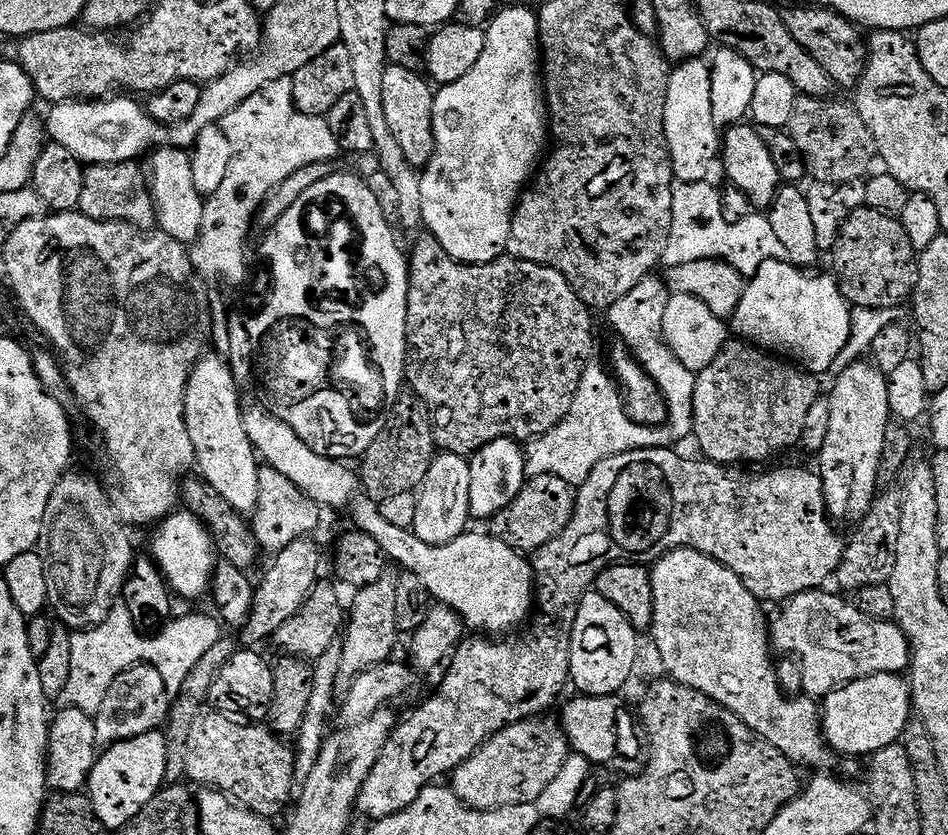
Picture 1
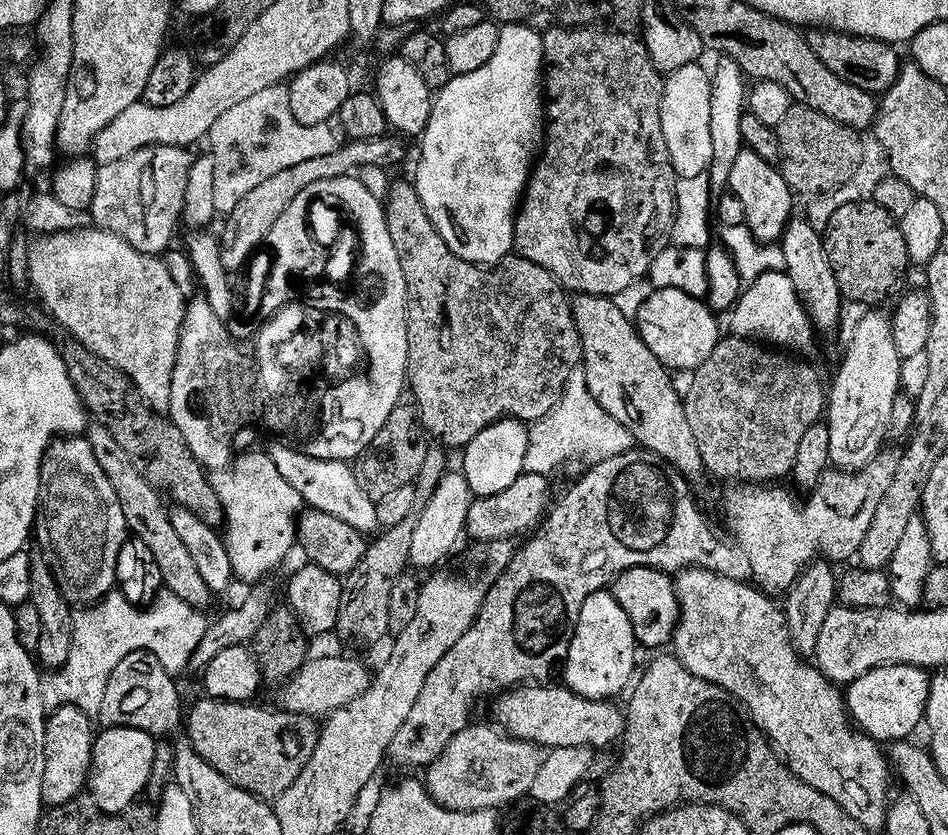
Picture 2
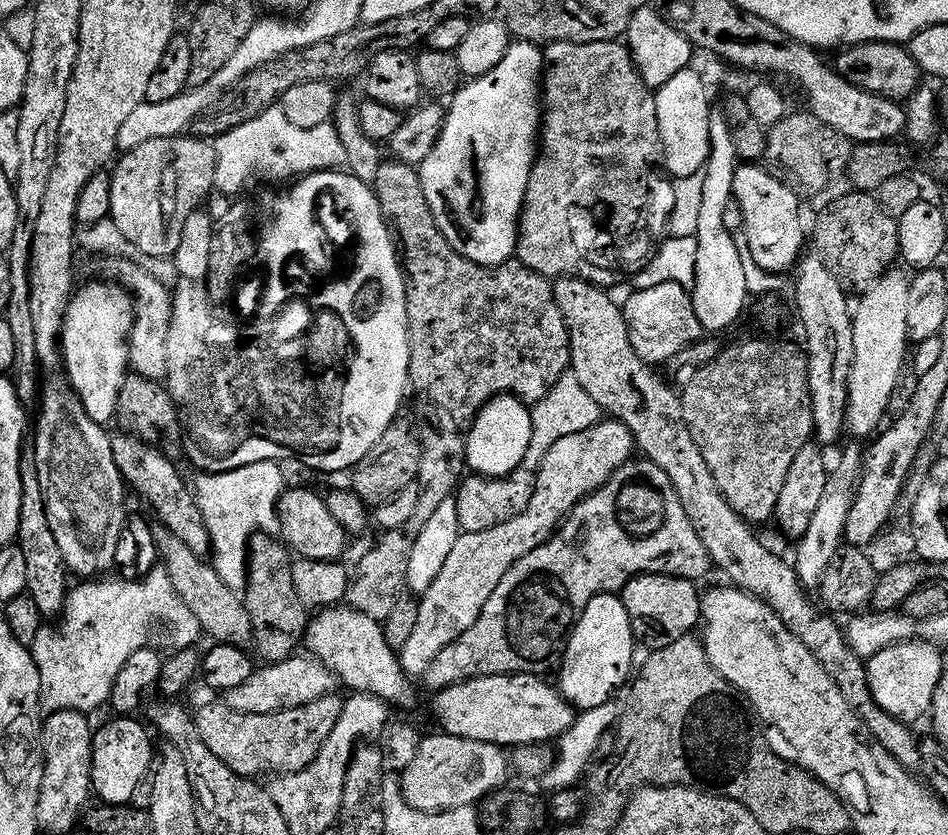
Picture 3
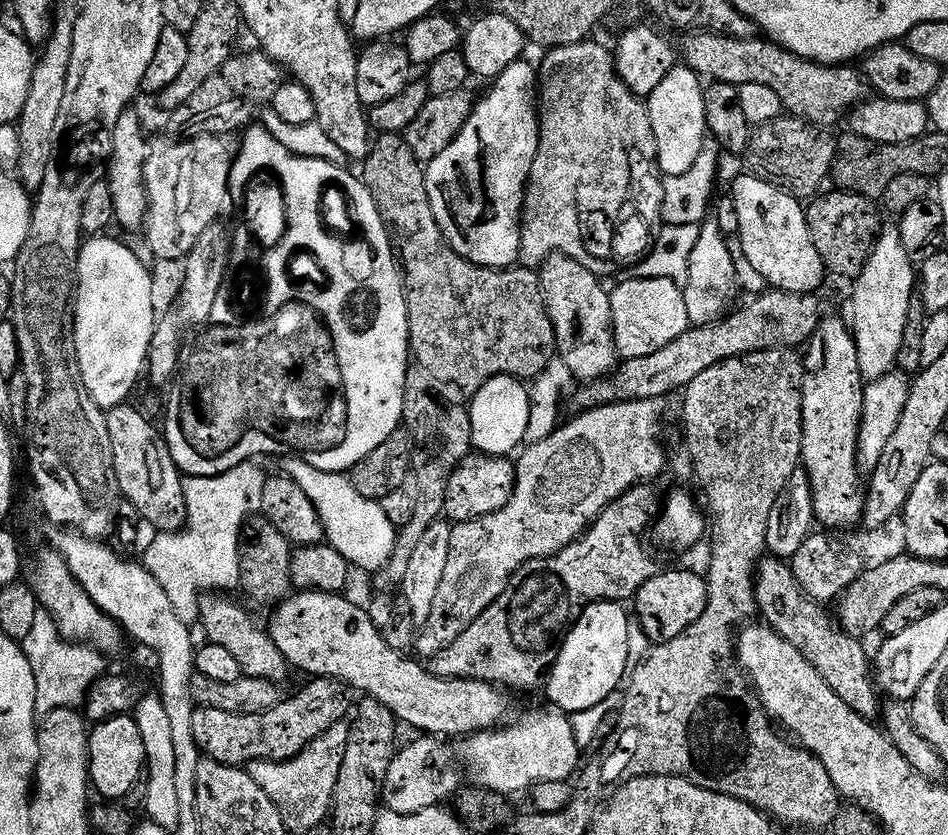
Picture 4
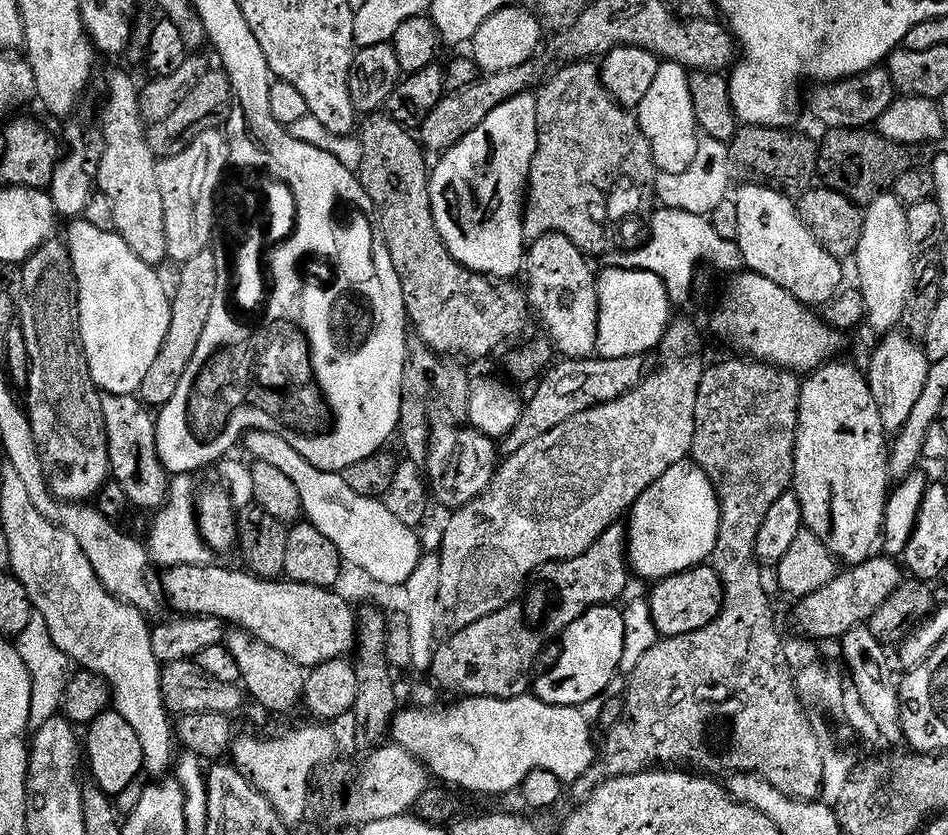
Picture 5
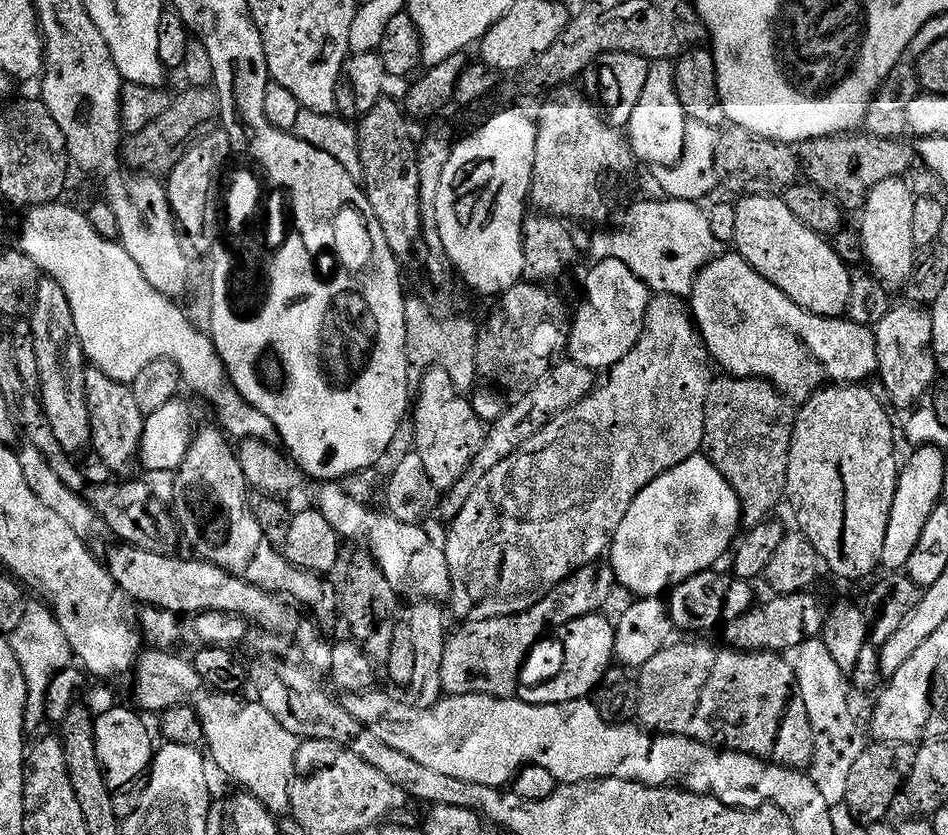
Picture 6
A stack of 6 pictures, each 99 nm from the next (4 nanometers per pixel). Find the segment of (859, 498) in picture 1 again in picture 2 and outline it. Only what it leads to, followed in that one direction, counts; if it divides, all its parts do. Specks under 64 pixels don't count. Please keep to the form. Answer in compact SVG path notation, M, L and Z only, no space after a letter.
M880 310L869 311L854 338L847 341L844 361L826 396L826 423L830 430L830 464L836 470L864 468L885 447L887 423L900 391L900 355L894 346L892 322Z

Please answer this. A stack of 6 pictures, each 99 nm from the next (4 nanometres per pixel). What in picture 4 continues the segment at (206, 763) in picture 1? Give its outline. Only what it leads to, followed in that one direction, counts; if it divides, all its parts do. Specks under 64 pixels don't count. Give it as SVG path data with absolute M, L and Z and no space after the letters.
M312 678L301 692L281 699L278 706L262 714L226 714L226 710L197 707L194 714L194 742L209 760L220 764L247 766L256 760L293 760L318 737L326 734L330 726L345 723L350 712L350 689L340 680Z

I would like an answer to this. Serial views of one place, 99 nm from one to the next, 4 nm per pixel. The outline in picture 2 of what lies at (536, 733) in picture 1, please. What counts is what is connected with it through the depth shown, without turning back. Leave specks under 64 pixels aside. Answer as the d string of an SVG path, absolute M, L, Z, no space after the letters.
M473 723L462 730L462 734L446 746L442 758L428 767L426 783L434 802L455 812L490 812L507 809L531 793L534 778L538 778L541 749L525 740L515 740L499 727L489 724Z

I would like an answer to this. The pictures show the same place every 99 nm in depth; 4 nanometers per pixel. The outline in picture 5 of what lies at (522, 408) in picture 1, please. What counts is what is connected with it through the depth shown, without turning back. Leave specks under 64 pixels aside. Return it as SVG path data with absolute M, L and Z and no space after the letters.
M372 114L367 117L368 120L359 125L358 139L362 146L362 166L358 173L360 185L366 190L366 194L370 198L370 202L374 202L374 210L376 211L375 219L378 221L378 227L382 230L386 246L390 250L390 262L394 262L394 270L398 274L398 278L402 282L402 294L404 295L404 305L408 311L408 319L411 327L414 329L415 335L422 338L422 342L426 342L426 346L430 346L430 350L434 350L436 355L441 358L460 358L456 356L465 356L468 360L484 360L487 356L495 354L499 348L507 349L511 340L516 340L528 328L528 312L530 316L530 303L527 291L523 287L516 285L515 279L497 280L489 279L482 276L478 272L472 272L469 268L463 268L460 263L450 254L450 250L446 246L446 242L442 242L442 234L438 234L438 226L434 222L434 214L432 213L432 199L430 198L430 190L428 189L428 181L430 179L430 164L427 164L426 153L417 137L413 135L409 129L404 128L398 122L394 122L394 118L387 114Z

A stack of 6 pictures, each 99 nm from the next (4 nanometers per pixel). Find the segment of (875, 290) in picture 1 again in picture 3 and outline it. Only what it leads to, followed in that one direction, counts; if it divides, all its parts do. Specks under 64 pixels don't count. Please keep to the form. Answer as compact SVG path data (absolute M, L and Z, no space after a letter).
M853 190L820 210L816 217L816 229L810 232L811 239L816 239L815 255L822 258L826 270L838 278L845 292L867 292L895 265L892 263L897 263L898 220L883 209L875 195Z

